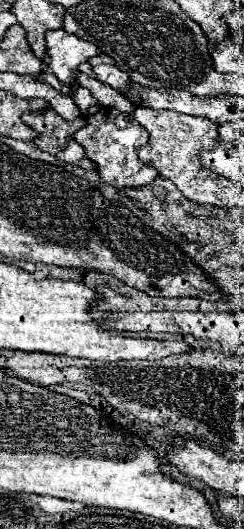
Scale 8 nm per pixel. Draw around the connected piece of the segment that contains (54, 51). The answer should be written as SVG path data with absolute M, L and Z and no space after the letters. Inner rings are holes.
M63 29L49 31L45 39L47 39L47 53L49 53L49 69L57 75L57 79L63 85L69 85L71 93L75 93L75 89L79 89L77 83L77 77L81 75L79 65L99 55L101 53L99 47L75 35L67 35L63 33Z

